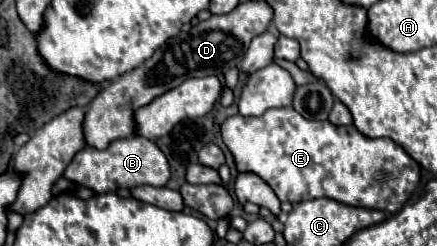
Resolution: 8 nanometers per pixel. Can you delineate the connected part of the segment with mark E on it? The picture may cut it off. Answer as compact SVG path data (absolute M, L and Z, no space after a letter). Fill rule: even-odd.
M271 108L257 118L245 118L241 114L223 122L223 142L235 156L239 172L255 172L277 194L281 202L303 202L315 198L333 198L349 206L377 208L383 212L397 212L403 202L415 192L421 180L421 166L405 154L405 150L391 138L367 138L353 124L335 126L329 120L307 120L295 108Z

